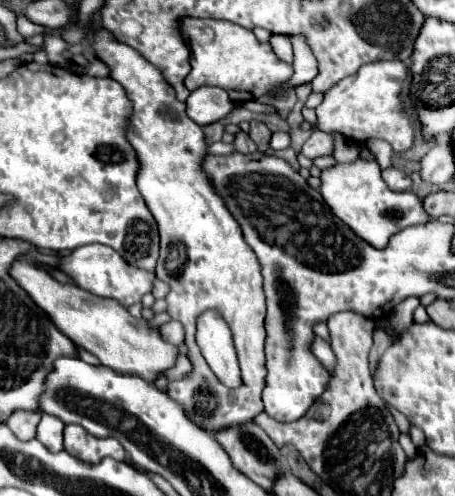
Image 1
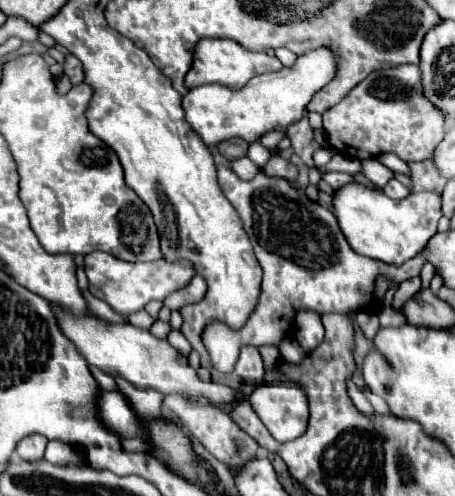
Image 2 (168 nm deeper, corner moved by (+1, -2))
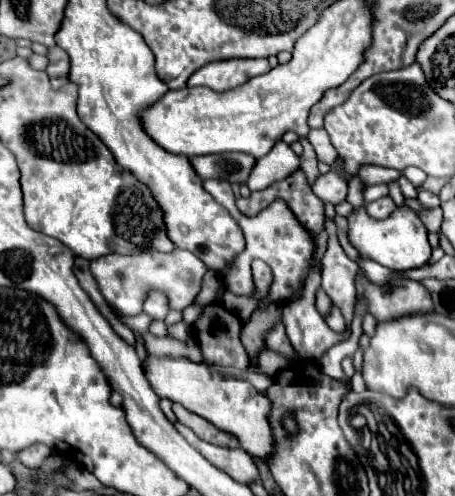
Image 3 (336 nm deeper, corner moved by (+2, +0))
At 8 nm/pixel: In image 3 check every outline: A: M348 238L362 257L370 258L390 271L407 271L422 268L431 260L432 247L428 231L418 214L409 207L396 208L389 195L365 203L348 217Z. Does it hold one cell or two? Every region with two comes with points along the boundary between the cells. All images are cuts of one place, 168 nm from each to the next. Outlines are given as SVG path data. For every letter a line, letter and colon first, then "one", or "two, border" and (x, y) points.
A: two, border (364, 206), (364, 211), (374, 219), (383, 219), (396, 208)

